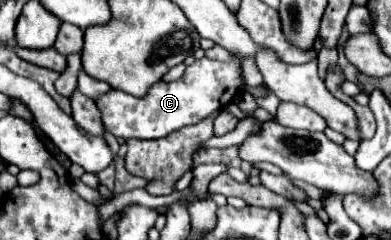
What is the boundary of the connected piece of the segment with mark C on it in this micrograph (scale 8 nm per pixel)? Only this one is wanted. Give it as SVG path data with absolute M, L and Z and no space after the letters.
M231 54L229 62L217 62L209 58L195 60L191 66L185 68L179 80L153 84L153 88L149 88L145 98L135 98L121 90L109 90L105 96L99 96L95 104L101 110L105 128L115 138L149 140L149 138L163 138L183 126L197 124L199 120L227 106L237 92L247 92L253 98L263 98L267 94L267 86L261 84L257 88L249 88L241 78L241 58L237 54Z

